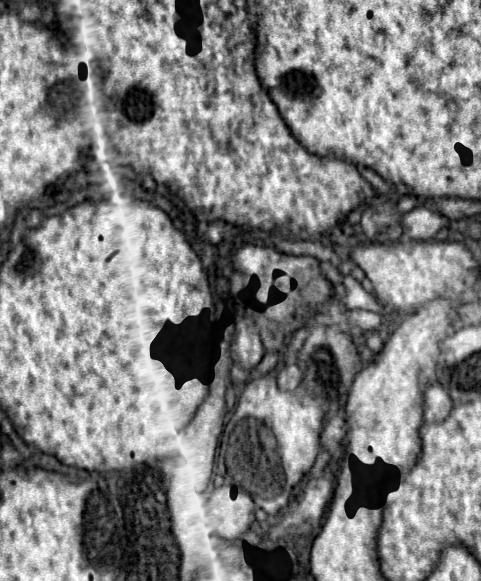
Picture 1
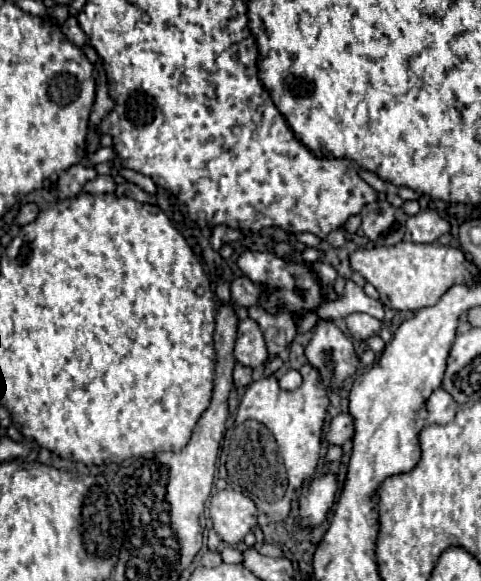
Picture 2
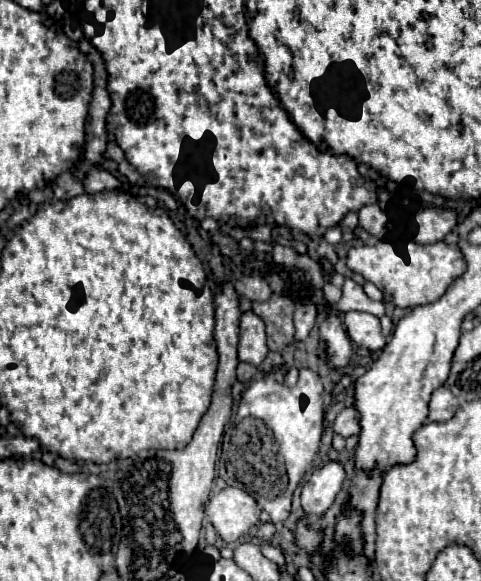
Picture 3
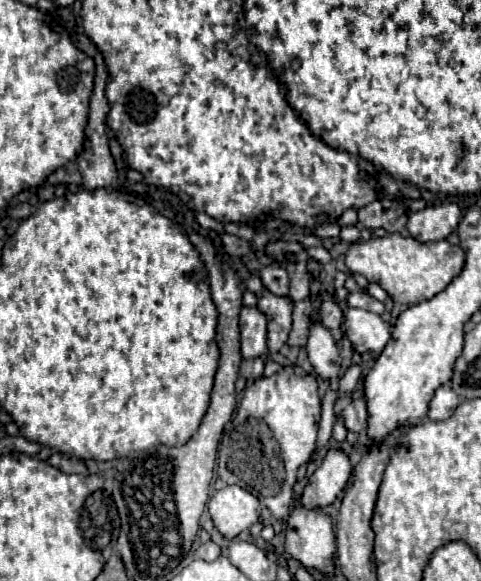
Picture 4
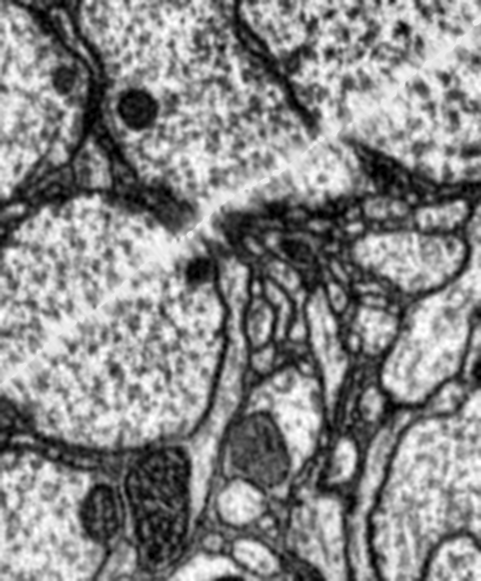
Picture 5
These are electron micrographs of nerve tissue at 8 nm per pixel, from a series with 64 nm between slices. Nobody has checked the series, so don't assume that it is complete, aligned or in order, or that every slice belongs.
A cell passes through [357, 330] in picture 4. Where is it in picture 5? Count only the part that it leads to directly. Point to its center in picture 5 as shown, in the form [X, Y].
[379, 330]

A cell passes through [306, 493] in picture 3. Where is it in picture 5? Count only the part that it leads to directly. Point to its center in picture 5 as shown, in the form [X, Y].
[345, 460]

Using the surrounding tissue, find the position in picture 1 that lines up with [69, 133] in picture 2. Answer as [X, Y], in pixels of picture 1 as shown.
[71, 138]

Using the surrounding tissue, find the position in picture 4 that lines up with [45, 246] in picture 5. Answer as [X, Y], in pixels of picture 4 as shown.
[51, 242]

